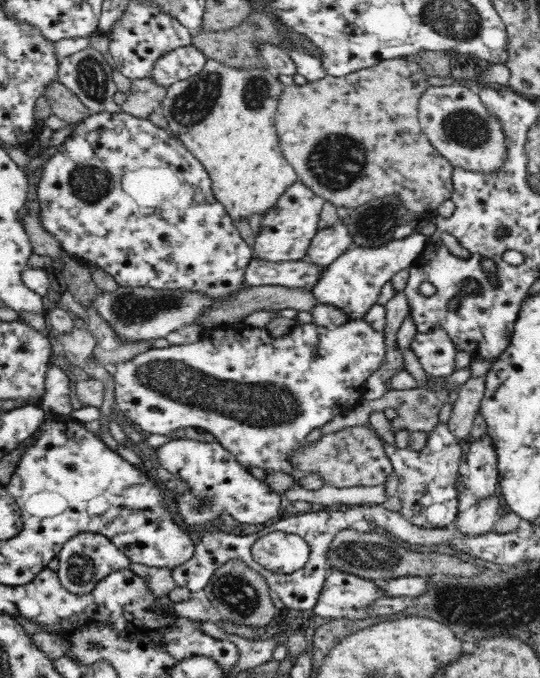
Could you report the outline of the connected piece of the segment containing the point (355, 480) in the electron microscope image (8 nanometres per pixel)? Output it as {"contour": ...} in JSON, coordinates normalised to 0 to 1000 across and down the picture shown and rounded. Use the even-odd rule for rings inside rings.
{"contour":[[[648,628],[635,634],[600,642],[580,655],[559,652],[537,673],[533,680],[544,686],[537,699],[548,711],[574,696],[587,696],[602,714],[622,720],[652,720],[652,717],[700,717],[711,714],[715,705],[730,698],[726,680],[719,676],[707,647],[698,643],[687,628]]]}

